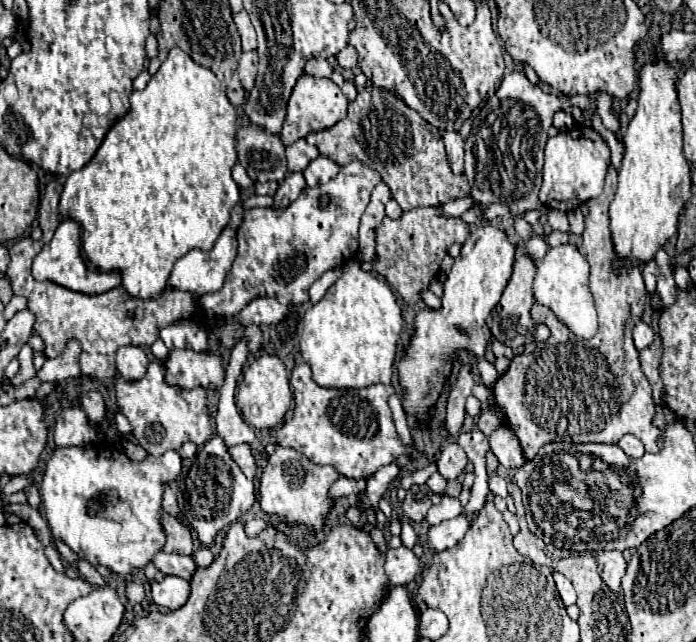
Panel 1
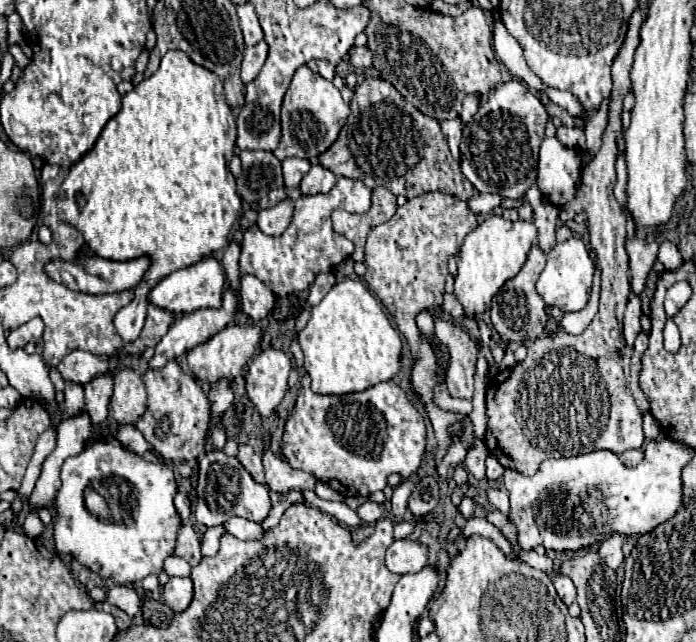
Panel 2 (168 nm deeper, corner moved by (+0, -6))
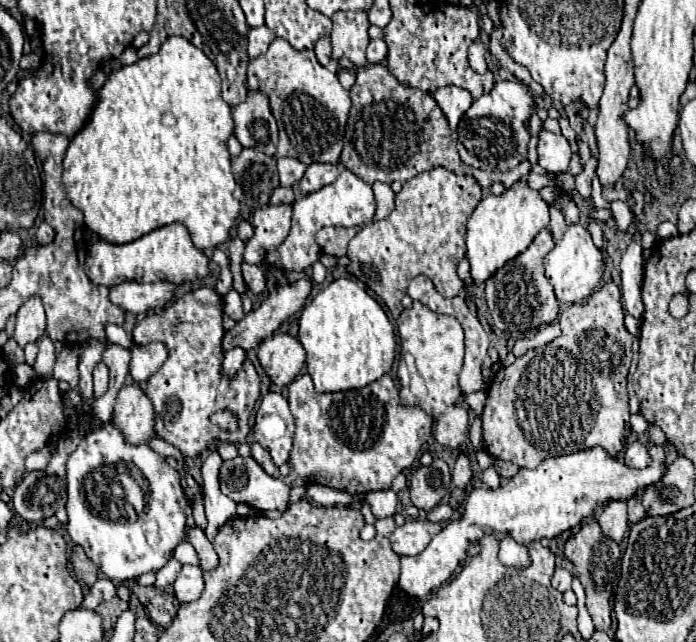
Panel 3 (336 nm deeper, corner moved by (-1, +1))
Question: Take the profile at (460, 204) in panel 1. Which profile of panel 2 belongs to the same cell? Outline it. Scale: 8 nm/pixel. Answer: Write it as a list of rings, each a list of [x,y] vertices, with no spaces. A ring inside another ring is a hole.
[[[481,194],[481,196],[469,200],[469,208],[471,208],[475,214],[489,214],[493,208],[499,208],[501,202],[503,202],[503,196]]]

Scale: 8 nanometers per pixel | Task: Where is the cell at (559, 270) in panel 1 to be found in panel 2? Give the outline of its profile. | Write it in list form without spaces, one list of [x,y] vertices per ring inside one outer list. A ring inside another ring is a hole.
[[[573,236],[565,242],[559,242],[547,254],[547,266],[537,280],[537,292],[545,300],[547,306],[557,306],[563,312],[579,312],[585,308],[589,294],[591,294],[591,280],[593,280],[593,260],[589,258],[587,246],[579,236]]]

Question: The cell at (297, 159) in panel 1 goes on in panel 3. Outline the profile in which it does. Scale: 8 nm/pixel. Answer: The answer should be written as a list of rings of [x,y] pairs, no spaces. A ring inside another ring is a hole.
[[[282,157],[278,159],[278,175],[280,175],[280,185],[290,187],[302,179],[306,171],[306,165],[294,157]]]

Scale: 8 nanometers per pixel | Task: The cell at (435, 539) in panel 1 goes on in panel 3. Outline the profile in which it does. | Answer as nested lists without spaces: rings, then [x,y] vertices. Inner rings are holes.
[[[510,535],[500,541],[500,561],[510,567],[526,567],[528,565],[528,549],[516,543]]]

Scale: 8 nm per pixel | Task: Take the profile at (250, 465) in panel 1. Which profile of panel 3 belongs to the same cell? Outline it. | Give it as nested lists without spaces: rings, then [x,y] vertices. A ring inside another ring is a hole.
[[[252,443],[250,447],[252,447],[252,451],[250,451],[252,459],[254,459],[254,461],[256,461],[256,463],[258,463],[258,465],[268,473],[268,475],[272,475],[272,477],[280,477],[278,467],[274,465],[270,453],[266,453],[266,449],[262,449],[258,443]]]

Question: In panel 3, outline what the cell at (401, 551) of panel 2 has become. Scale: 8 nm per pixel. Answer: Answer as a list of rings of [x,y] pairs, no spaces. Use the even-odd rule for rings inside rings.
[[[408,521],[402,527],[396,527],[396,531],[390,535],[390,545],[396,555],[408,555],[414,557],[422,553],[430,539],[440,533],[442,525],[432,521]]]

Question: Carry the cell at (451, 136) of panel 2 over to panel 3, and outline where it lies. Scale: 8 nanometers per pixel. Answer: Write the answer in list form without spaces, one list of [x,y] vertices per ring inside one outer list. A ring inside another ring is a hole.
[[[454,85],[446,87],[446,89],[436,89],[434,99],[438,103],[438,107],[442,109],[442,113],[446,115],[450,129],[456,129],[460,117],[468,111],[468,107],[472,105],[472,97],[468,91],[458,89]]]

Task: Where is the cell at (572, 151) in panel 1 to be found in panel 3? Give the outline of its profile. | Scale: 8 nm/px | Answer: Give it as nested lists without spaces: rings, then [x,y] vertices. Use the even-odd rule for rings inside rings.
[[[542,129],[538,143],[538,163],[550,175],[564,173],[568,167],[568,141],[562,135]]]

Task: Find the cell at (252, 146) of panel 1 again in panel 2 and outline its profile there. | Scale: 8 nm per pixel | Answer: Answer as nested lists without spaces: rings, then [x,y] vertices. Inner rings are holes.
[[[243,150],[239,152],[243,162],[243,172],[237,176],[237,194],[249,206],[265,198],[273,188],[283,186],[281,162],[273,152],[265,150]]]

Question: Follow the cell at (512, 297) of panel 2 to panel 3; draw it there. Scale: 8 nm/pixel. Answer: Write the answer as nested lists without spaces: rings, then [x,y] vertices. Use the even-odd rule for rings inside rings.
[[[542,229],[524,253],[508,261],[486,281],[486,301],[488,301],[490,315],[494,319],[494,325],[498,329],[510,331],[510,333],[524,333],[556,321],[560,303],[554,295],[550,281],[544,277],[544,267],[542,267],[542,259],[546,257],[548,251],[552,251],[552,247],[554,247],[554,239],[550,231]]]

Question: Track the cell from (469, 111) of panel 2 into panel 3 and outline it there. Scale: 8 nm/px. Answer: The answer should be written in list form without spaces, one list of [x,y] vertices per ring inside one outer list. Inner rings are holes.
[[[476,41],[474,45],[470,45],[470,67],[484,75],[488,71],[488,65],[486,65],[486,47],[482,41]]]

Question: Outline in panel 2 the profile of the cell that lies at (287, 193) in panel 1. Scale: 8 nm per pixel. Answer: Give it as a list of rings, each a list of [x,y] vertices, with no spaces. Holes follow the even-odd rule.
[[[287,198],[287,200],[279,202],[273,208],[259,210],[257,226],[267,236],[281,236],[285,232],[285,228],[289,226],[289,222],[291,222],[291,214],[293,214],[293,200]]]

